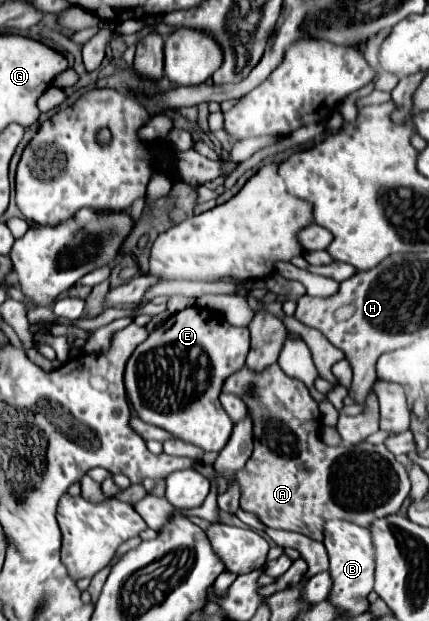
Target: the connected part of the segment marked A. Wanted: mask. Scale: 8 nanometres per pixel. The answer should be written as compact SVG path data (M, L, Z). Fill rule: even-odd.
M278 364L268 366L264 372L254 374L246 366L232 374L222 392L232 392L242 396L246 402L252 420L254 420L254 452L246 466L236 474L238 484L242 488L240 506L252 514L256 514L268 528L276 530L292 530L306 534L312 540L322 540L322 524L330 518L340 518L354 522L358 526L370 526L374 520L382 516L396 514L410 492L408 470L396 460L396 456L384 444L360 444L360 458L352 452L352 448L330 448L322 442L322 414L318 410L316 400L310 396L308 386L292 376L286 376ZM346 456L346 472L334 472L336 464Z

